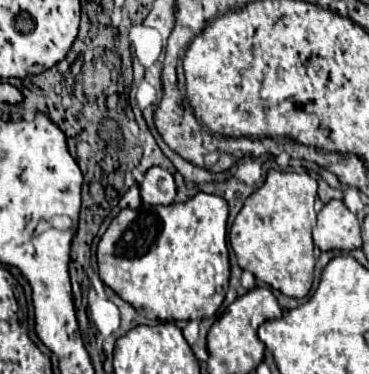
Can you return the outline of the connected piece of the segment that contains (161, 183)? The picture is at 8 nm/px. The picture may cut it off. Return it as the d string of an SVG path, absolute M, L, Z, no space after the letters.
M150 167L140 185L140 197L148 205L170 205L176 199L174 177L162 167Z

